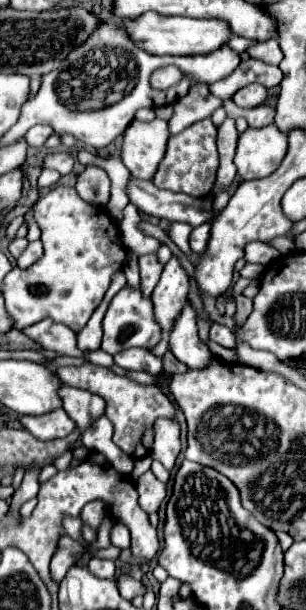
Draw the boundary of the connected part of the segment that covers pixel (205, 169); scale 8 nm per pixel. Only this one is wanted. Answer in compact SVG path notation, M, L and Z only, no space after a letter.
M209 117L193 123L179 135L173 135L167 143L165 157L159 163L153 183L161 189L169 189L175 193L185 193L191 197L205 197L211 191L211 185L215 181L215 171L219 165L215 139L217 139L217 127L213 125L213 121Z

